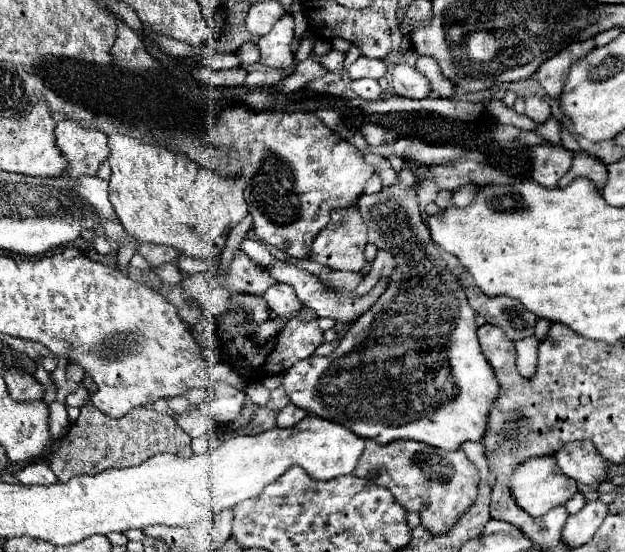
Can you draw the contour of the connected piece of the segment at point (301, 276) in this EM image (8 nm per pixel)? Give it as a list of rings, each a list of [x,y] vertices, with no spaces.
[[[244,238],[244,240],[242,240],[242,252],[244,252],[250,260],[254,260],[254,264],[262,266],[274,280],[284,282],[284,284],[290,284],[290,286],[296,290],[298,300],[300,300],[304,306],[312,308],[320,318],[332,318],[334,322],[340,322],[340,324],[352,324],[352,322],[354,322],[356,318],[360,318],[366,310],[370,310],[370,306],[374,306],[374,302],[382,296],[382,290],[386,290],[386,282],[388,282],[388,278],[384,278],[382,282],[378,282],[378,286],[374,286],[374,290],[370,290],[370,294],[358,296],[358,294],[354,294],[354,292],[340,292],[340,290],[328,288],[328,286],[326,286],[324,282],[320,282],[314,274],[310,274],[310,272],[298,268],[296,264],[282,262],[282,260],[274,258],[274,256],[268,252],[268,248],[266,248],[264,242],[256,242],[256,240]]]

